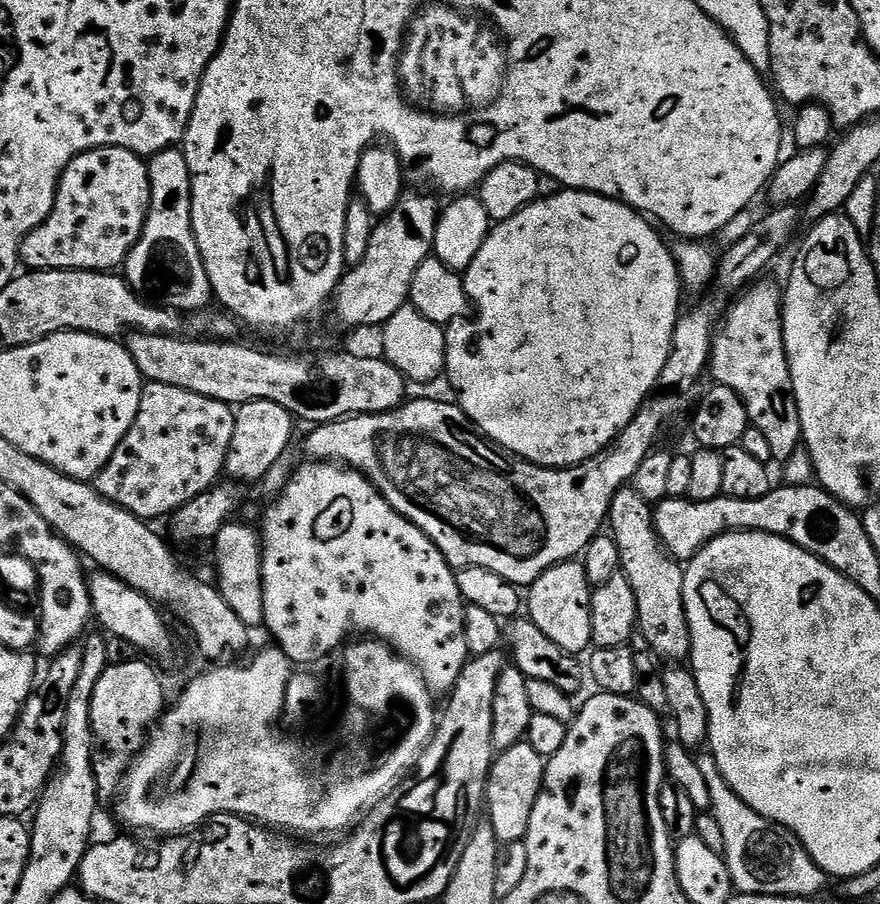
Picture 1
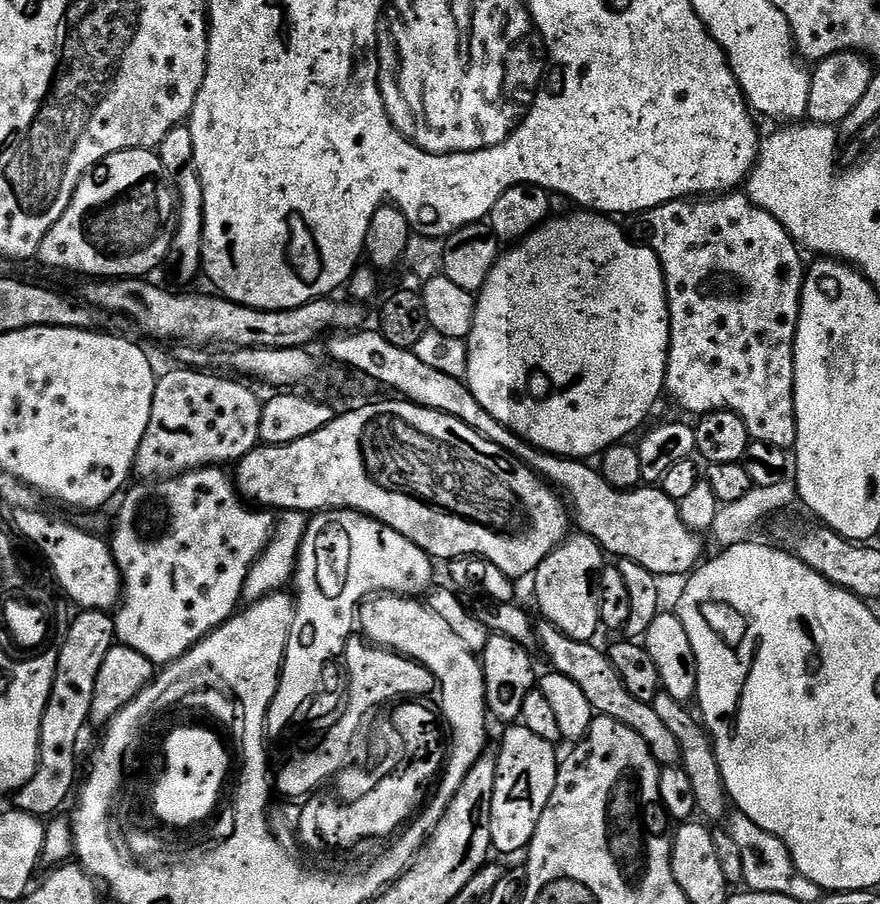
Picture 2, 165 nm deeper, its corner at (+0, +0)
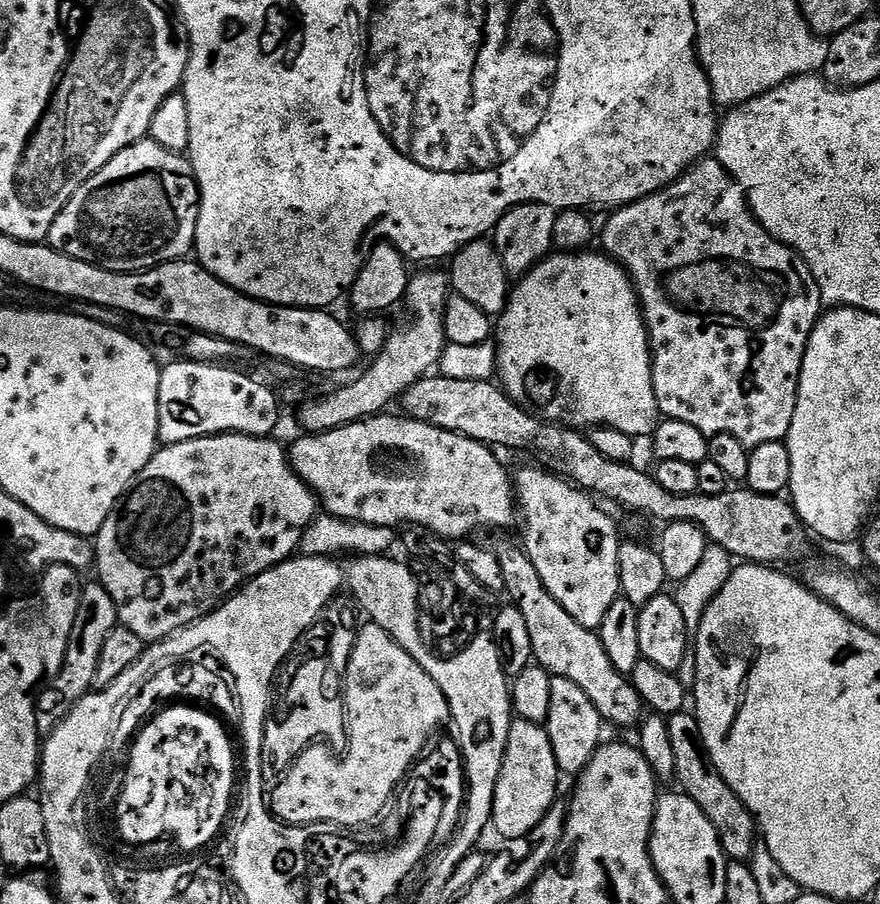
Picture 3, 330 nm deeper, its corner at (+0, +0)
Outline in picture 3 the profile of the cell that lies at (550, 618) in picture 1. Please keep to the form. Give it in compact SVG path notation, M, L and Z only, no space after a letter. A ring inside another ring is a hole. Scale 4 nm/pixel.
M535 467L524 468L514 476L518 512L522 520L524 516L522 547L562 610L566 610L574 622L598 630L602 618L606 618L606 610L610 610L620 596L618 550L622 536L616 533L615 522L589 493L543 467Z

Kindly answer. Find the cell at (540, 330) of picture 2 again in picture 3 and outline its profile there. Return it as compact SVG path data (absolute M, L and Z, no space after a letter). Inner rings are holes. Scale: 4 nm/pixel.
M585 250L582 252L562 252L549 254L540 263L519 277L520 284L511 289L508 304L498 317L494 328L496 343L496 370L499 383L509 398L520 408L524 408L533 416L542 420L559 422L577 430L591 430L597 426L613 428L633 438L651 437L656 427L662 422L660 407L654 398L654 382L652 381L652 345L648 343L648 325L640 307L640 298L636 294L636 286L631 276L611 256L603 251Z

